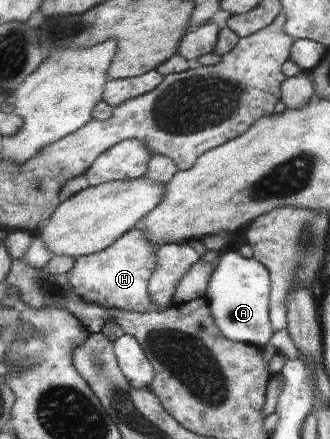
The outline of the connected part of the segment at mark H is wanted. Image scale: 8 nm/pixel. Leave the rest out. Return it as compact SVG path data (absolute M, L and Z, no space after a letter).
M134 228L107 249L76 258L72 270L66 274L68 282L85 301L137 313L155 310L148 283L157 267L157 248L140 229Z

